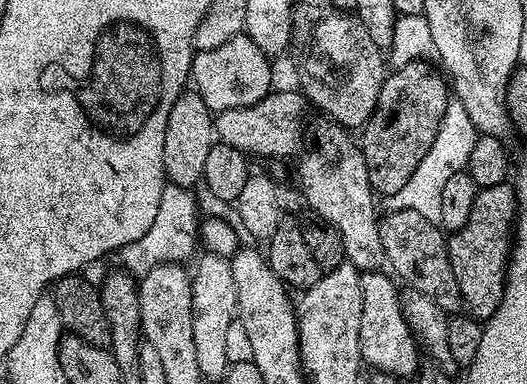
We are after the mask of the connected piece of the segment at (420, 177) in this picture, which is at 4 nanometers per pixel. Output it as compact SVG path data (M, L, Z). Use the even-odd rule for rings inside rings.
M451 100L442 117L440 128L434 133L432 144L419 157L418 167L412 172L412 176L408 176L408 184L404 184L404 188L400 188L400 192L396 192L391 198L385 199L385 209L420 212L420 216L428 221L440 223L440 192L444 192L448 176L465 171L468 152L472 152L475 137L476 131L472 120L468 120L468 112L464 112L464 104Z

